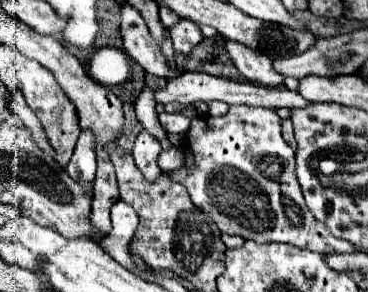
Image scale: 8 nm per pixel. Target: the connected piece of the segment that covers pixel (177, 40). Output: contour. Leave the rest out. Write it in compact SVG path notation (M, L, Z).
M179 18L179 22L171 26L171 40L173 40L175 52L189 54L189 50L203 40L203 34L193 20Z

